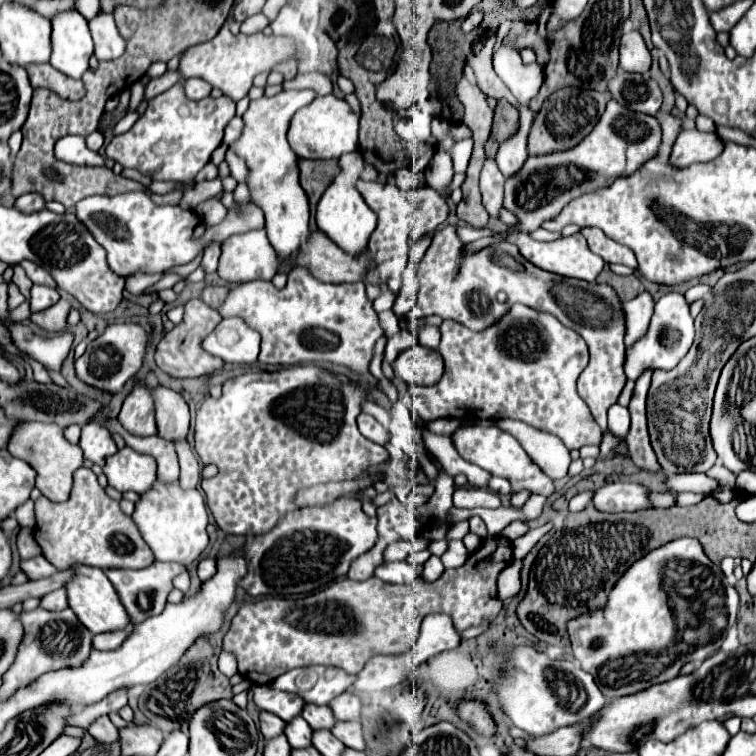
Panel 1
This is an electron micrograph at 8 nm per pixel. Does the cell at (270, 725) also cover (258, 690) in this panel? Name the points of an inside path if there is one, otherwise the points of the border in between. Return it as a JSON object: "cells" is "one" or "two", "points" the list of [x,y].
{"cells":"two","points":[[258,711],[263,710],[273,713],[273,715],[280,717],[287,723]]}

